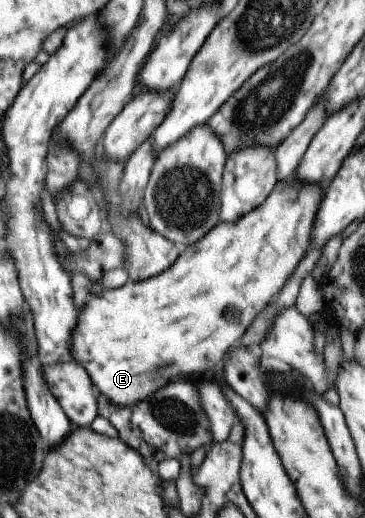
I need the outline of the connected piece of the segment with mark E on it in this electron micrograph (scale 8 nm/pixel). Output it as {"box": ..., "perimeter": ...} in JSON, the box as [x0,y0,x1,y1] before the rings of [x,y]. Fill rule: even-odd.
{"box":[70,174,324,406],"perimeter":[[[290,174],[283,180],[277,180],[269,196],[266,197],[258,207],[255,207],[246,213],[246,215],[234,221],[219,221],[198,241],[180,248],[178,257],[164,272],[139,282],[132,282],[128,279],[128,281],[119,288],[103,289],[97,296],[90,297],[82,311],[77,311],[77,320],[73,336],[70,340],[70,353],[73,357],[72,361],[78,362],[86,370],[90,381],[93,383],[95,392],[104,394],[108,399],[108,403],[112,402],[114,405],[119,406],[133,406],[138,400],[155,392],[166,382],[176,381],[182,378],[182,375],[190,375],[192,371],[196,373],[195,376],[201,377],[201,374],[204,373],[206,369],[214,367],[216,363],[223,361],[223,358],[229,350],[228,348],[249,328],[254,317],[277,296],[280,288],[295,270],[297,263],[302,259],[302,256],[305,255],[305,251],[310,246],[310,232],[313,228],[313,221],[323,193],[324,191],[322,191],[318,184],[303,184],[295,178],[294,174]]]}

